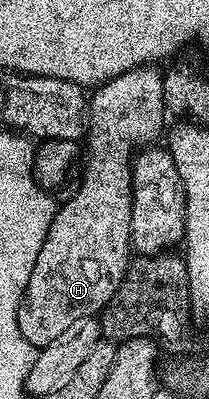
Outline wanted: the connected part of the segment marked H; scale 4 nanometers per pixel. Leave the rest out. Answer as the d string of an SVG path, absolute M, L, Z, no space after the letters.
M143 66L141 68L133 68L119 76L113 76L107 80L105 84L99 84L93 89L92 95L88 100L88 131L84 137L84 175L80 190L76 190L76 194L70 200L65 201L55 211L54 221L48 230L48 238L44 238L44 246L40 246L40 254L36 254L36 262L32 266L32 278L28 278L28 286L26 293L22 295L22 304L18 308L18 325L20 326L20 334L24 334L24 338L29 344L33 344L35 349L41 350L46 345L52 343L55 334L73 328L78 320L85 316L97 317L103 311L112 298L112 294L116 294L116 290L120 286L120 282L126 277L126 269L130 267L132 257L132 249L130 243L130 223L132 222L132 194L130 188L130 169L132 161L136 153L155 143L154 140L162 132L162 123L166 120L166 104L167 97L164 94L164 77L157 72L157 67Z

